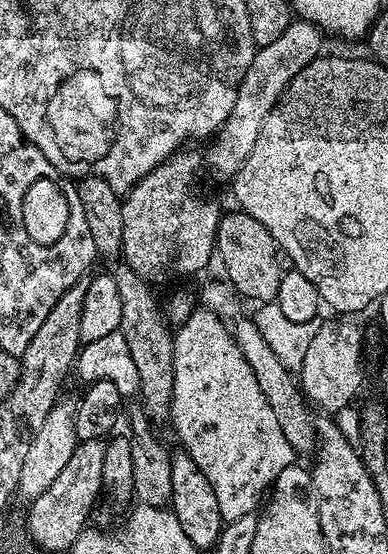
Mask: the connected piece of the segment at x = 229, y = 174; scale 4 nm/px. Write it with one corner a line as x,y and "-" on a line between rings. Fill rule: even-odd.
301,18
291,19
288,30
276,38
276,42
268,42
261,45
255,51
252,62
244,74
244,78
238,87
236,102
233,103
232,112
209,141
210,150
204,154
204,164
214,176
226,182
233,181
238,171
244,166
248,154
252,154
252,146
256,146
256,138
260,134
260,126
264,118
276,106
283,92
290,83
308,66
323,55
322,39
324,33
312,22

